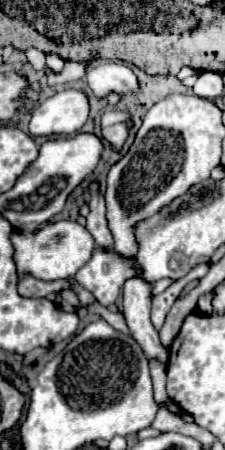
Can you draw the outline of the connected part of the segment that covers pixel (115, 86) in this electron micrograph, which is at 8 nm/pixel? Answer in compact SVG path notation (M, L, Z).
M98 62L88 68L88 84L96 98L106 98L108 94L138 94L140 84L136 74L118 62Z

